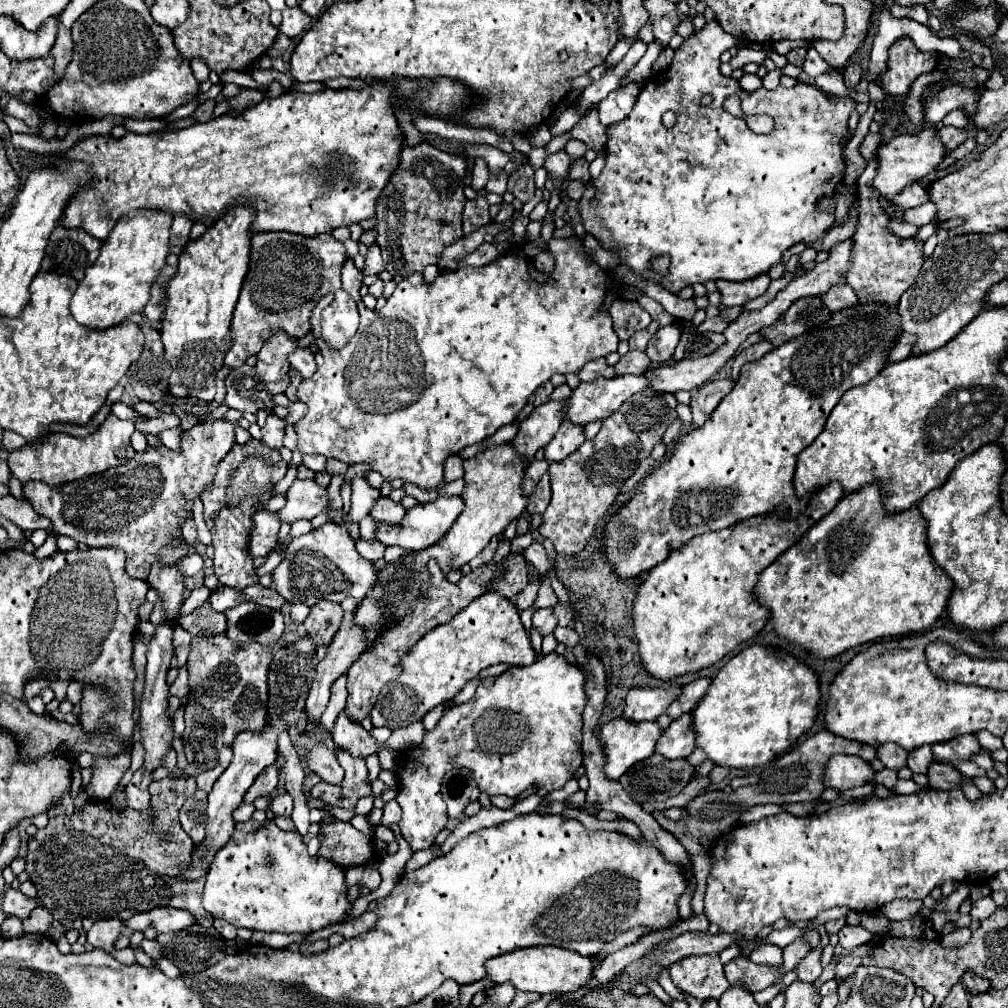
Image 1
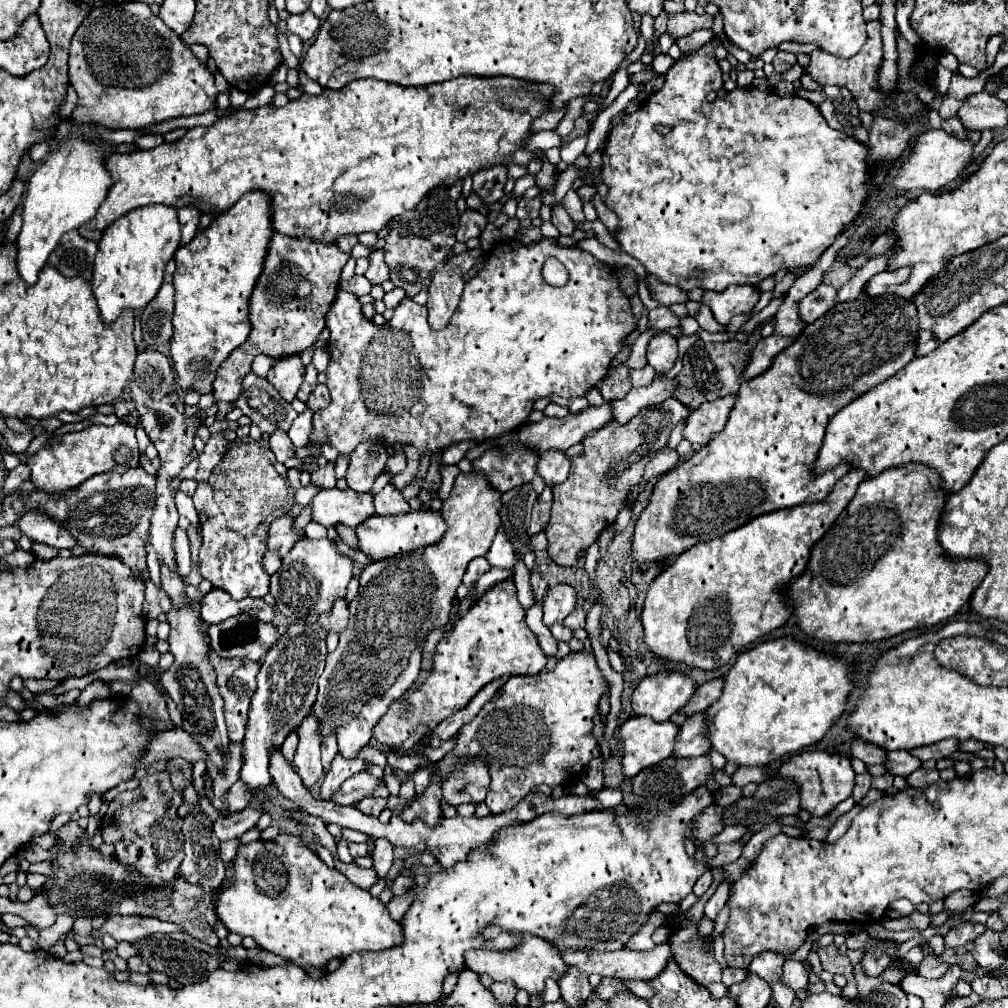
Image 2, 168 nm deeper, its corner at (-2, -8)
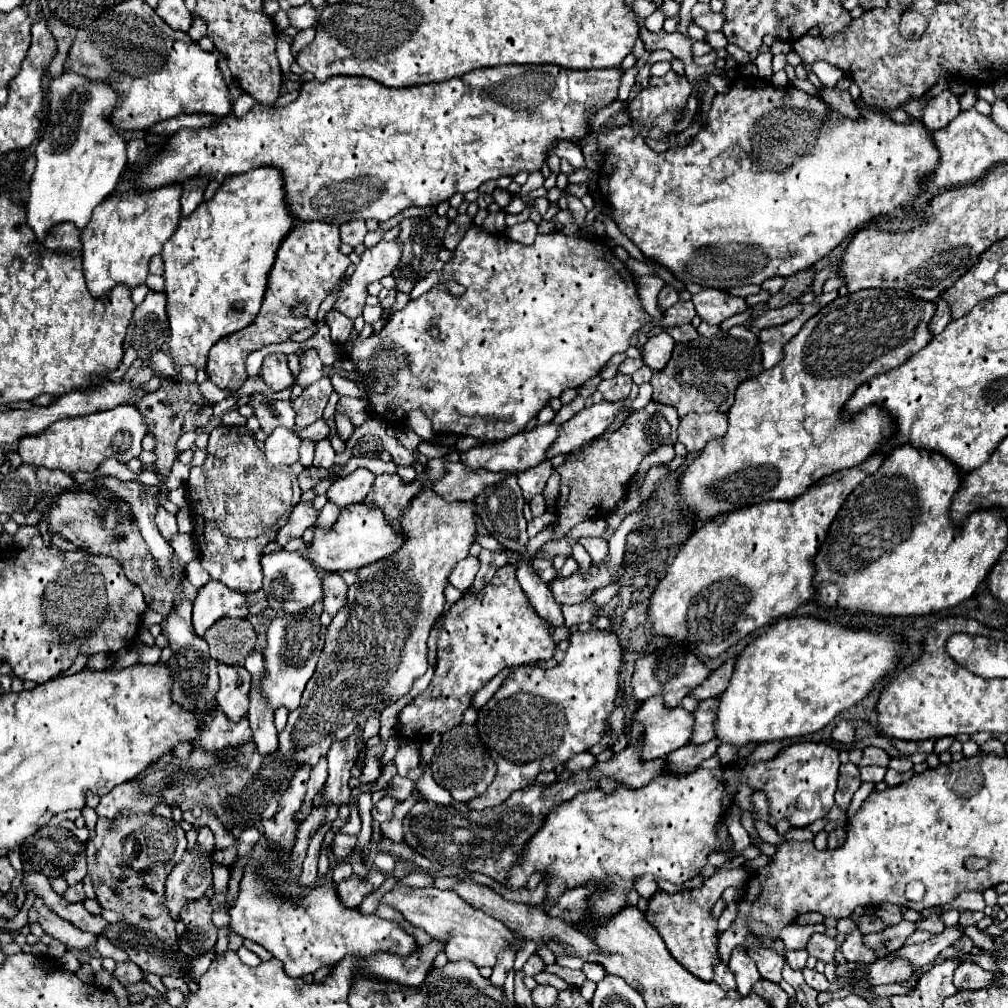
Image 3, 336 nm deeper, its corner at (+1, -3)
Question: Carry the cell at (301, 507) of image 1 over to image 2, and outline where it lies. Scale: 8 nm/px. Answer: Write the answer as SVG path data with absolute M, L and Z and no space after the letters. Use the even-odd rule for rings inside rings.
M320 490L312 502L312 520L330 528L336 524L346 524L350 528L360 526L364 520L374 516L372 492L358 494L354 490Z

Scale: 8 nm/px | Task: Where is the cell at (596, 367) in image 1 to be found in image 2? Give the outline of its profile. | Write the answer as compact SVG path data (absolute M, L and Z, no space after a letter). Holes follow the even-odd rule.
M620 366L620 368L610 368L606 378L598 382L598 390L602 394L602 398L606 402L612 402L612 400L620 400L622 396L626 396L626 392L632 388L630 384L630 376L628 376L628 368L626 366Z

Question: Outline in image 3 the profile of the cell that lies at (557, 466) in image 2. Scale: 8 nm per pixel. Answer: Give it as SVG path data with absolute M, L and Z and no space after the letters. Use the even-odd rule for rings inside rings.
M543 461L543 463L539 463L539 467L531 467L531 471L523 471L523 475L517 475L525 503L529 503L533 499L533 495L543 493L543 487L551 473L553 473L551 463Z

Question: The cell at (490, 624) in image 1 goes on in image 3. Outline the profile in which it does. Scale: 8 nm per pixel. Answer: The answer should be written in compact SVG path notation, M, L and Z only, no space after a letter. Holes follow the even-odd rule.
M503 565L483 591L463 593L449 611L441 613L435 675L429 687L399 713L399 725L403 729L417 729L417 737L445 733L463 721L463 713L469 709L473 695L501 669L533 665L553 657L557 645L551 637L551 625L533 611L527 595L519 587L515 571L517 565Z

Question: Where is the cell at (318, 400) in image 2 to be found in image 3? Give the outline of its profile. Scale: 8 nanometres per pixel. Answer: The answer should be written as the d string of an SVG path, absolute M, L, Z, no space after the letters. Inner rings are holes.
M327 377L309 385L307 389L303 389L303 393L293 401L293 407L297 411L295 427L303 429L303 427L309 427L311 423L315 423L317 419L321 419L321 413L327 405L331 393L333 393L333 385Z

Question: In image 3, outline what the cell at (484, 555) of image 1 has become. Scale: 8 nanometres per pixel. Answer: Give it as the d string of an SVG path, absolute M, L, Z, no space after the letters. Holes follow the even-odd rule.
M465 557L463 561L459 561L459 563L453 567L453 571L449 573L447 581L449 581L455 589L459 589L461 593L465 593L465 591L473 585L473 579L475 579L477 571L479 571L479 559L477 559L477 557Z

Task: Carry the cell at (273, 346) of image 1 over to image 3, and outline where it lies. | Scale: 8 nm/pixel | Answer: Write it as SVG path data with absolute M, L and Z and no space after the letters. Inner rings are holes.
M283 353L267 355L263 361L263 375L261 377L273 391L287 389L293 383L293 375L287 367L287 355L283 355Z

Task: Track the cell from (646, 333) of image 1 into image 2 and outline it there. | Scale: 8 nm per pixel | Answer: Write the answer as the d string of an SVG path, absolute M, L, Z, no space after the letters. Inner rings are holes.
M660 306L660 308L650 310L648 320L650 320L650 328L652 328L654 332L664 332L664 330L680 324L680 318L676 318L666 306Z

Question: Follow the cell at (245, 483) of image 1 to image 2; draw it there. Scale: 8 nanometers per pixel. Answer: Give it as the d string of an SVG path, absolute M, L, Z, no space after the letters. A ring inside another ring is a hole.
M234 440L226 456L218 463L218 468L214 468L212 478L200 482L196 494L192 496L200 514L202 530L200 574L210 580L214 588L226 590L234 600L242 600L246 596L262 598L268 594L270 576L262 568L266 528L272 520L286 514L294 506L287 471L270 452L266 440Z

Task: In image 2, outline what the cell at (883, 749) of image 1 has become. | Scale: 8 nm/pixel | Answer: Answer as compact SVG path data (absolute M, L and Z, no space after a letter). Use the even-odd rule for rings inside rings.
M864 740L852 742L852 756L858 756L864 764L884 764L886 762L886 750L870 742L864 742Z

